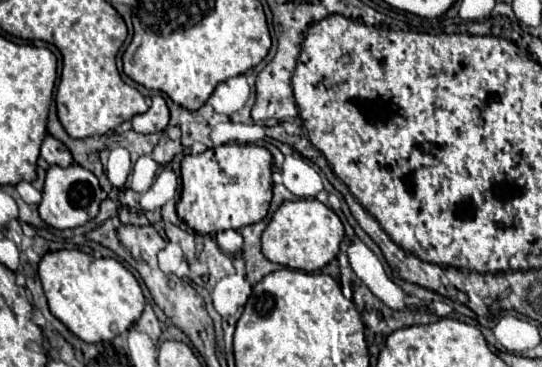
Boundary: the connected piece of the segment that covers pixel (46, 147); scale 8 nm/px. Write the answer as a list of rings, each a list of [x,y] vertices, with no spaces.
[[[46,135],[42,147],[40,147],[40,157],[48,163],[48,165],[60,165],[60,167],[68,167],[72,165],[72,155],[70,151],[52,135]]]

